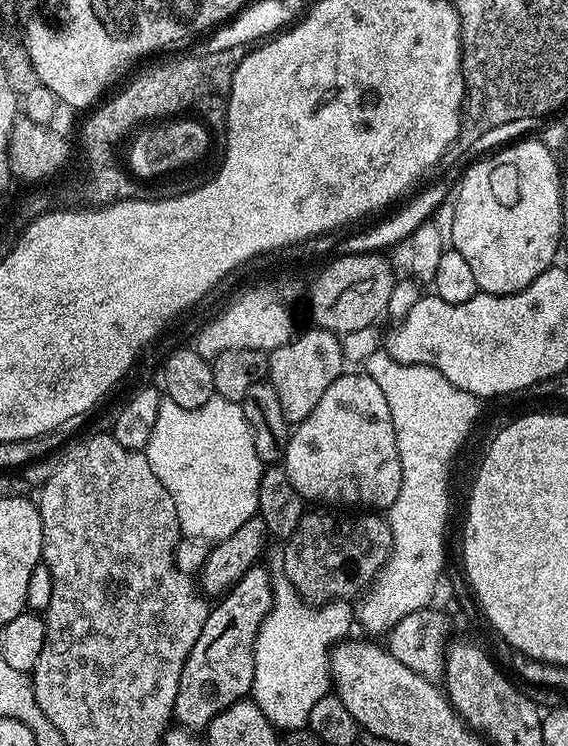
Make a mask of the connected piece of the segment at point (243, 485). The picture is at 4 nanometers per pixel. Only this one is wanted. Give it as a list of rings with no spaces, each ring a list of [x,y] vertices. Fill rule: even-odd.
[[[215,395],[206,406],[186,410],[178,406],[178,402],[161,399],[158,422],[154,422],[154,434],[150,434],[146,455],[154,474],[158,474],[158,482],[162,482],[162,486],[170,490],[170,498],[174,498],[174,510],[178,510],[183,535],[209,542],[225,540],[238,526],[257,515],[259,480],[266,468],[260,463],[258,450],[254,450],[254,438],[246,422],[243,403]]]

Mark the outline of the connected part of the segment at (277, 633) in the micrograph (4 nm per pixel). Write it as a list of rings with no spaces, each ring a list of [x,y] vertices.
[[[300,593],[284,596],[280,604],[272,605],[276,612],[270,609],[264,616],[254,646],[254,682],[250,696],[258,710],[266,714],[273,728],[303,728],[310,718],[310,710],[314,710],[316,703],[323,696],[329,695],[332,688],[332,671],[328,666],[330,649],[335,642],[345,639],[351,633],[348,631],[351,630],[352,624],[354,628],[354,608],[347,600],[333,600],[327,606],[313,606],[303,599]]]

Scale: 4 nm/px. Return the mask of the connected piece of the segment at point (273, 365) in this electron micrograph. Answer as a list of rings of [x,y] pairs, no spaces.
[[[309,327],[309,332],[293,335],[288,344],[268,353],[268,380],[274,386],[278,394],[278,403],[282,406],[282,414],[286,414],[289,425],[300,424],[318,406],[318,401],[322,399],[322,394],[339,376],[344,375],[346,365],[344,365],[344,348],[340,345],[341,337],[335,332],[327,332],[325,328]]]

